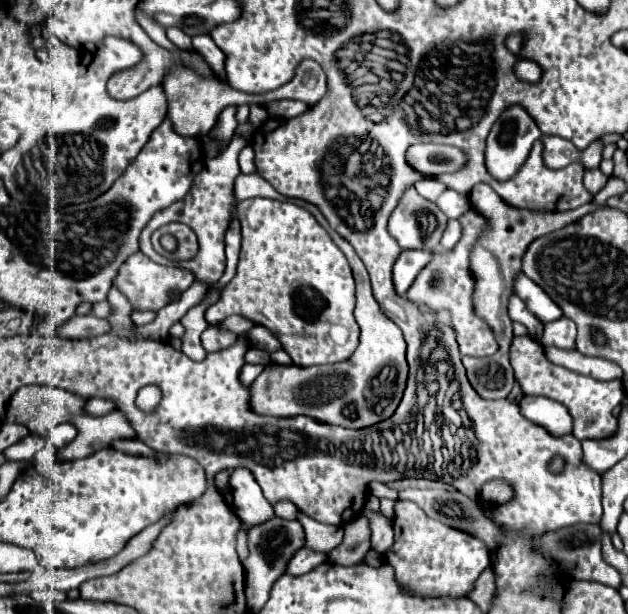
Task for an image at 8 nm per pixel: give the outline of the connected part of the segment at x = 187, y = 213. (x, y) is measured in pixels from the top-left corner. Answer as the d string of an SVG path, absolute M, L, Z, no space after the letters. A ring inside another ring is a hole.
M234 134L232 136L232 142L228 144L228 148L216 158L216 160L208 160L204 170L194 178L194 188L192 192L174 202L172 206L156 212L152 216L152 220L146 224L146 228L142 230L142 236L140 236L140 250L154 262L158 264L170 264L168 258L156 254L156 250L152 248L150 244L150 236L156 228L160 228L162 224L168 224L168 222L184 222L188 224L194 234L198 236L198 254L192 258L192 260L186 260L186 262L178 262L180 266L192 270L196 274L198 280L204 280L208 284L214 284L222 272L224 272L224 266L226 266L226 256L224 256L224 234L230 226L230 220L232 220L232 212L230 212L230 206L232 206L232 188L234 188L234 180L236 176L240 174L240 166L238 166L238 156L242 152L242 148L246 148L250 142L242 136L242 134Z

